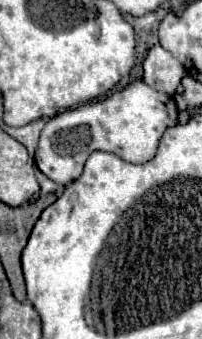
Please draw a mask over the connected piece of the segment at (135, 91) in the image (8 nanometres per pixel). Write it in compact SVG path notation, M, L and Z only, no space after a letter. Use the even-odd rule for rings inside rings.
M143 80L131 82L105 100L97 100L51 118L41 130L35 164L47 178L61 186L79 178L87 156L95 150L113 152L131 164L143 164L155 156L161 134L169 126L177 124L177 114L173 96L157 92Z

